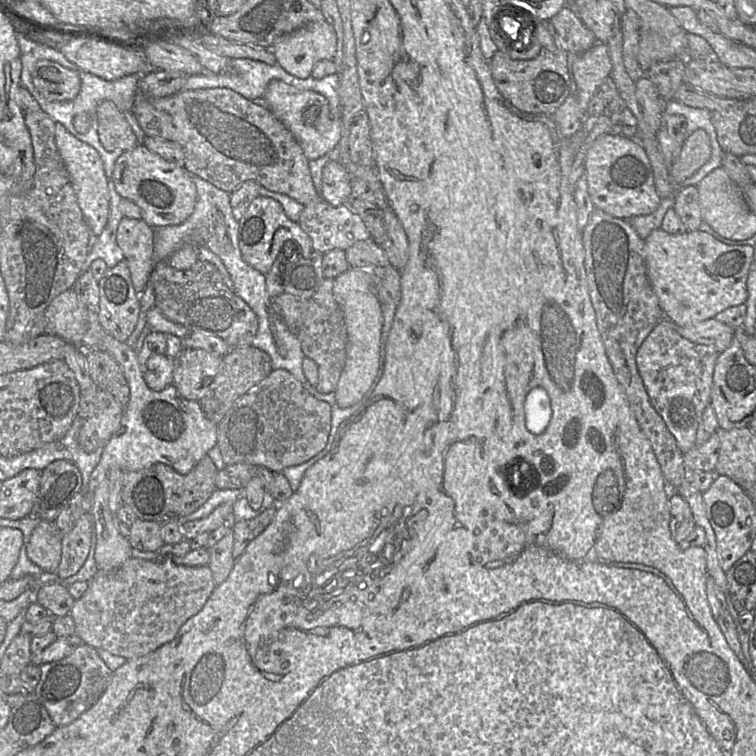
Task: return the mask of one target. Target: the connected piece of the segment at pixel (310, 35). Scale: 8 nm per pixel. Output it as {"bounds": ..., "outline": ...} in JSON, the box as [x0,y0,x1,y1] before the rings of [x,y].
{"bounds":[271,20,336,79],"outline":[[[321,20],[281,36],[271,46],[271,51],[285,71],[306,79],[317,62],[333,59],[336,46],[334,28],[326,20]]]}

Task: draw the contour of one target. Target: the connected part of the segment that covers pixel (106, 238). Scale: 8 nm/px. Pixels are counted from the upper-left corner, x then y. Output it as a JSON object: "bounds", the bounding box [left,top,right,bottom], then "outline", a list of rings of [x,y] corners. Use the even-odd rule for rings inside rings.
{"bounds":[82,181,124,271],"outline":[[[109,181],[109,217],[108,222],[97,236],[93,248],[88,253],[86,260],[82,266],[82,271],[90,270],[93,261],[102,259],[107,268],[113,268],[124,259],[124,254],[116,242],[116,233],[121,219],[124,217],[119,209],[119,203],[122,197],[116,192],[114,182]]]}

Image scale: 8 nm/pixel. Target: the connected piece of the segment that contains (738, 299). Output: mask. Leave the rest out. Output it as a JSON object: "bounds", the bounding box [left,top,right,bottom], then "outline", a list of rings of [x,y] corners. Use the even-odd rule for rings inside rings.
{"bounds":[644,228,754,325],"outline":[[[658,228],[644,241],[648,279],[664,317],[676,325],[691,325],[712,319],[729,307],[745,304],[753,256],[754,247],[728,245],[699,229],[673,235]]]}

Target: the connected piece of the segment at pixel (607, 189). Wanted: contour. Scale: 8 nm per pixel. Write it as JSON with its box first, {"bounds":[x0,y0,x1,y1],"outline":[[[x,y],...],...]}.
{"bounds":[584,133,660,220],"outline":[[[606,133],[586,148],[584,175],[595,208],[614,218],[629,220],[649,215],[660,204],[650,161],[640,142],[623,135]]]}

